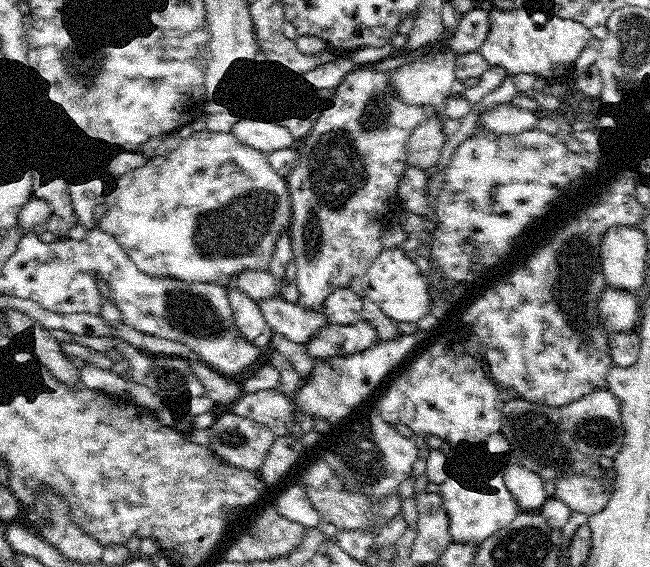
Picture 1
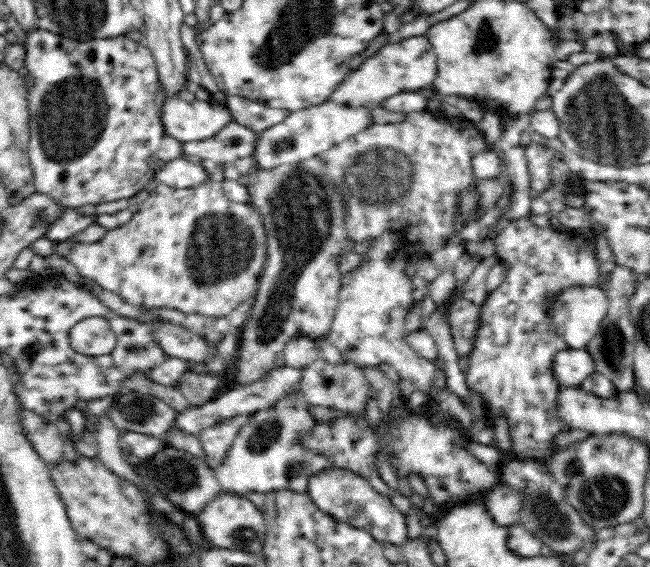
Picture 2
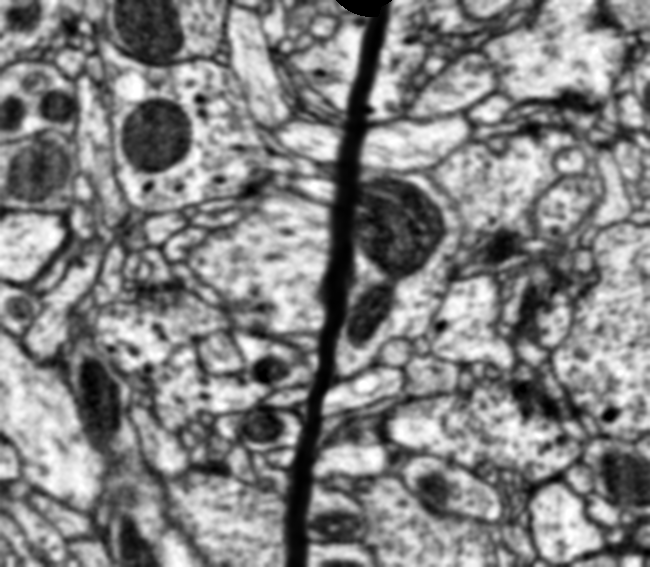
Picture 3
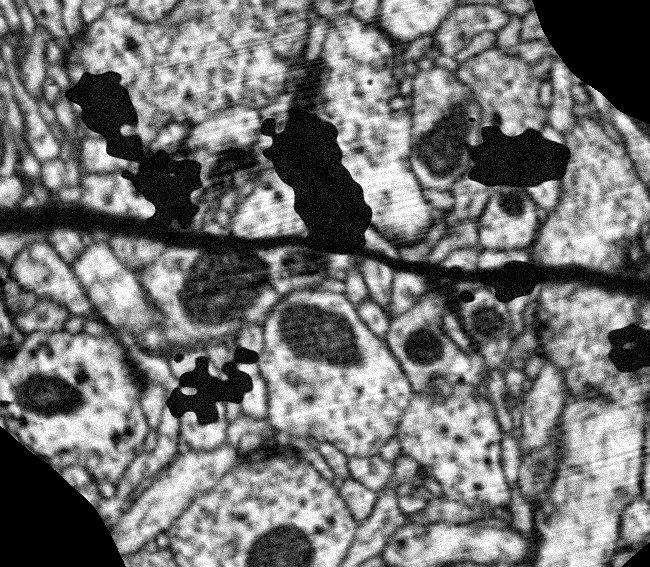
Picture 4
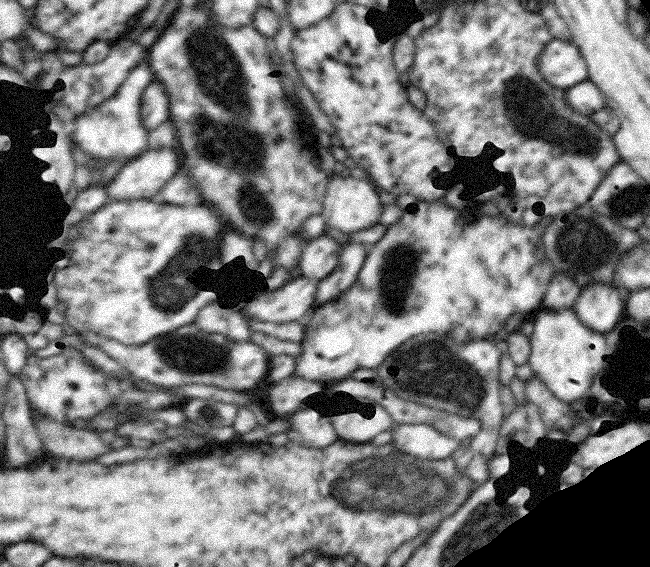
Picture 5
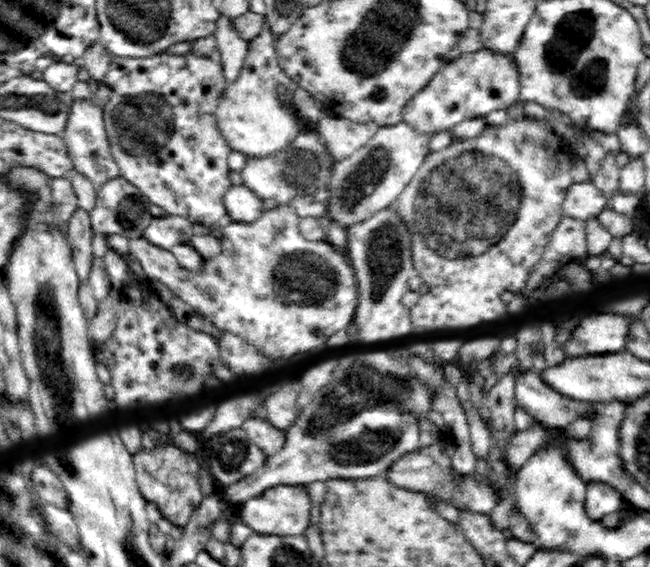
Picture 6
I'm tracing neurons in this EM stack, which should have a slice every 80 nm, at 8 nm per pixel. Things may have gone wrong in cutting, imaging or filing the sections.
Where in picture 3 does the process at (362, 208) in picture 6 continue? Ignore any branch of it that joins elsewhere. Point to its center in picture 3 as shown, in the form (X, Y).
(409, 146)

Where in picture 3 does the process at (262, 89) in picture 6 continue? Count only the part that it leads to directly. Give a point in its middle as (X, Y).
(322, 144)

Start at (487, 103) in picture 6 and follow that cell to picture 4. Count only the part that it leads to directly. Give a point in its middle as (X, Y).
(40, 267)

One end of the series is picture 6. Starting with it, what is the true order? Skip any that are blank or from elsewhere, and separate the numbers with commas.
6, 2, 3, 4, 1, 5

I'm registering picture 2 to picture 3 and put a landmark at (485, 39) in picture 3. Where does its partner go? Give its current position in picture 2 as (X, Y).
(433, 22)

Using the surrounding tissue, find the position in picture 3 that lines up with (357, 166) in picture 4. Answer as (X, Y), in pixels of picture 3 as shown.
(451, 407)

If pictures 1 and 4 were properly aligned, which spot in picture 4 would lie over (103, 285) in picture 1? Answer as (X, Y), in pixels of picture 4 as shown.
(443, 417)

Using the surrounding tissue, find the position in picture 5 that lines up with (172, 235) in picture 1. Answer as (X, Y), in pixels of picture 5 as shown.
(138, 305)

